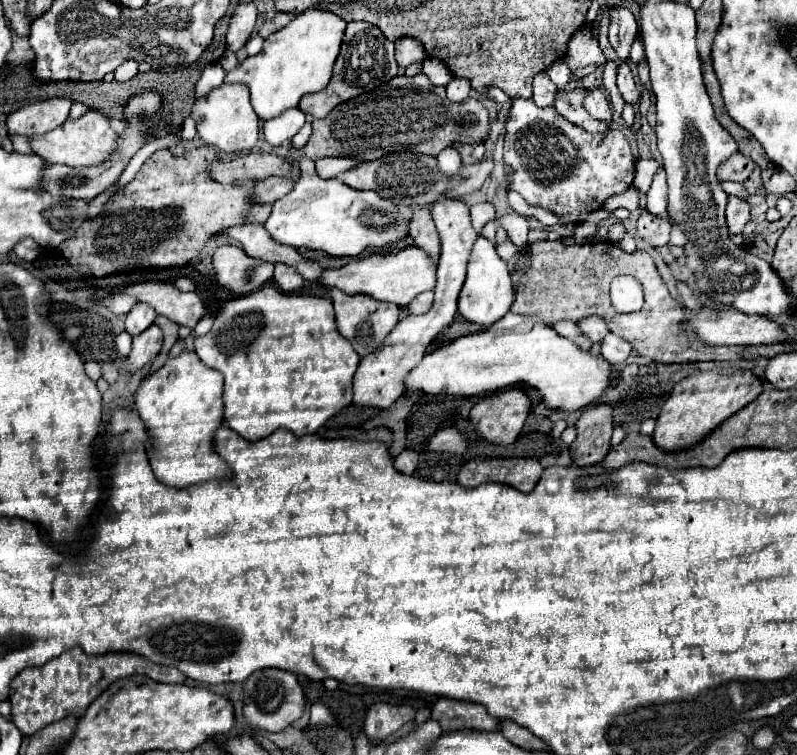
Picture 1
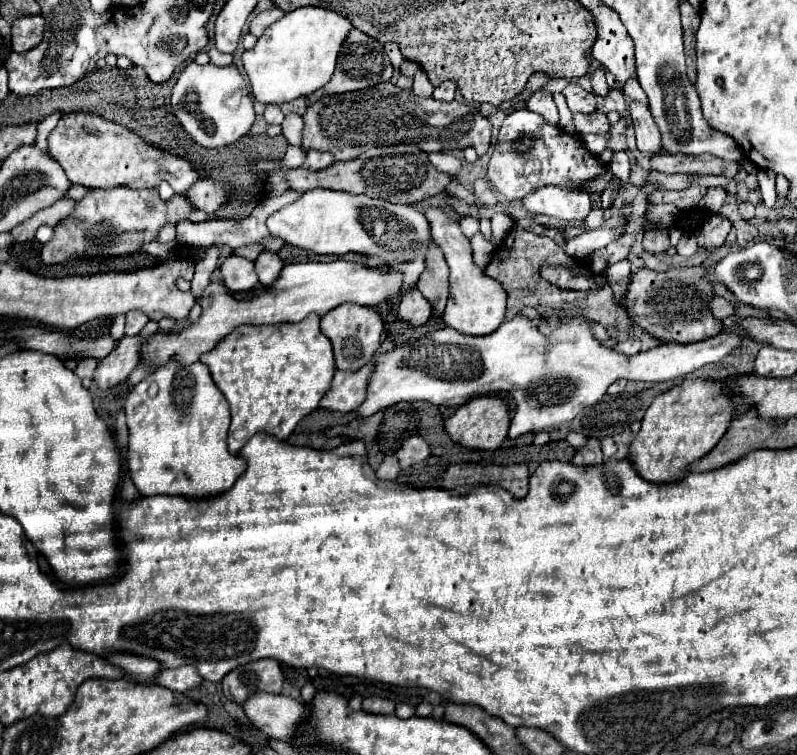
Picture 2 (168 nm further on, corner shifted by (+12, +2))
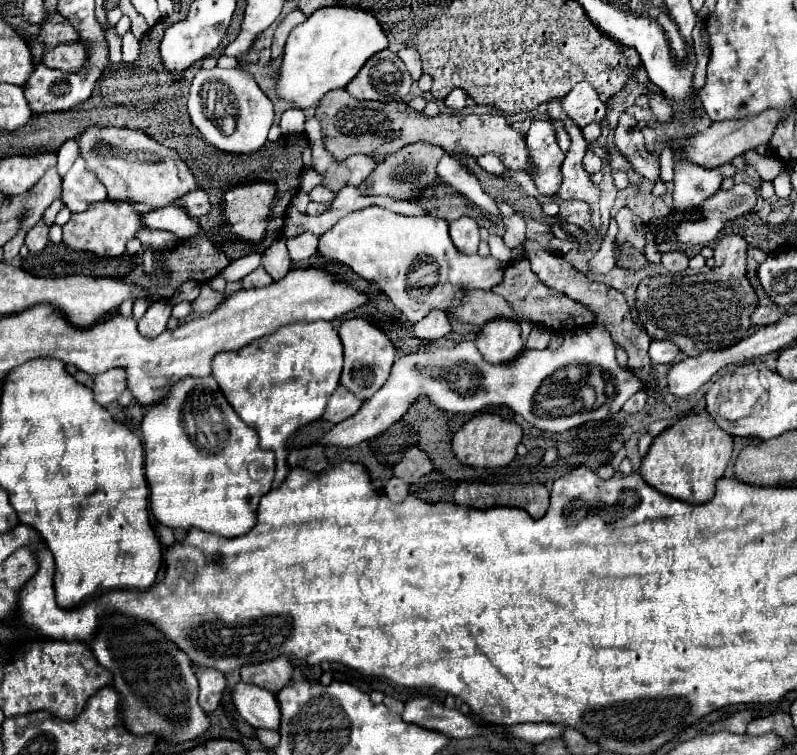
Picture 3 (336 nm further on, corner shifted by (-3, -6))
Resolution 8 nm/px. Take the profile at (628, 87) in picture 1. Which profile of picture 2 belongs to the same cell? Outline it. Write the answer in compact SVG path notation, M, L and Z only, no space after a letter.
M631 101L631 117L635 125L635 135L637 135L637 147L641 151L661 153L663 151L661 133L649 113L649 107L641 105L639 101Z

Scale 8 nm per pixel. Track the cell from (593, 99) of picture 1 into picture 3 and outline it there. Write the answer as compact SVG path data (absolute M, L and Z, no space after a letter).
M588 83L574 85L572 91L566 97L562 97L562 107L578 127L586 127L592 121L604 119L606 111L606 105L598 99L596 91Z

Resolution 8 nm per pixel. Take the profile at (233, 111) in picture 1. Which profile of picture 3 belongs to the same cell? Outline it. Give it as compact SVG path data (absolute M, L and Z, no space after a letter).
M198 69L188 97L188 115L204 139L220 151L234 155L256 153L268 139L274 121L272 101L244 69Z

